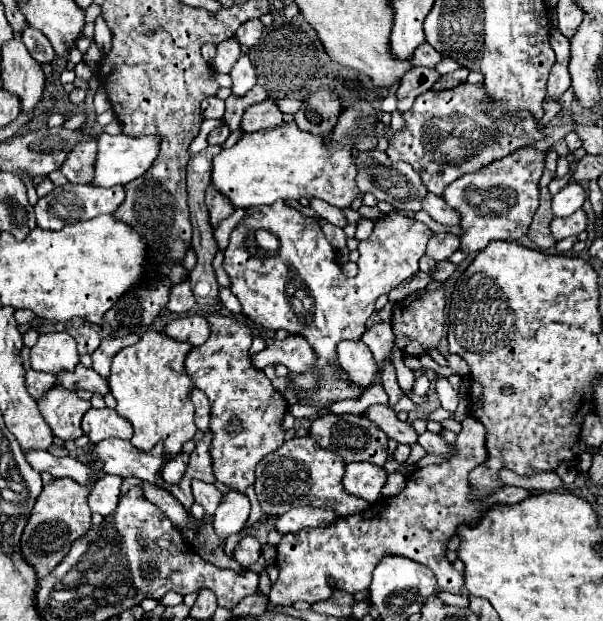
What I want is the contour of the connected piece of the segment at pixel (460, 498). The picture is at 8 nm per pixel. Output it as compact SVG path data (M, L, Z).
M466 417L456 439L458 455L452 457L448 463L416 469L408 475L406 487L398 495L380 499L362 513L340 517L324 527L302 529L284 535L276 547L278 581L270 589L270 603L292 605L296 601L318 603L322 599L328 599L334 593L334 589L328 585L328 577L336 579L336 589L348 593L364 591L370 587L374 567L386 555L404 555L430 567L438 579L440 591L460 593L464 577L446 559L446 543L450 541L450 537L458 533L458 527L462 523L474 527L474 521L482 519L482 515L486 513L486 503L514 505L530 497L530 491L526 489L502 487L500 491L496 491L494 497L488 497L484 501L468 499L468 473L486 461L484 439L486 427L482 427L482 423L478 423L474 417Z

